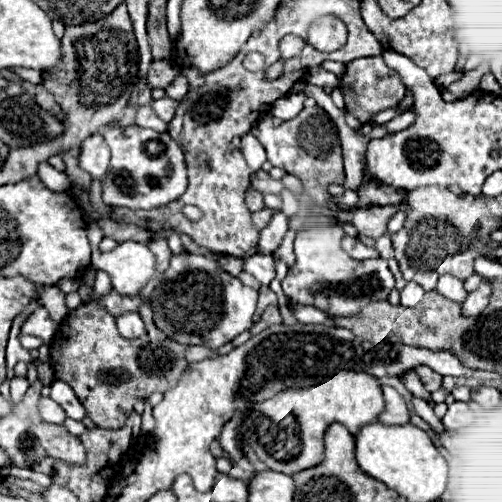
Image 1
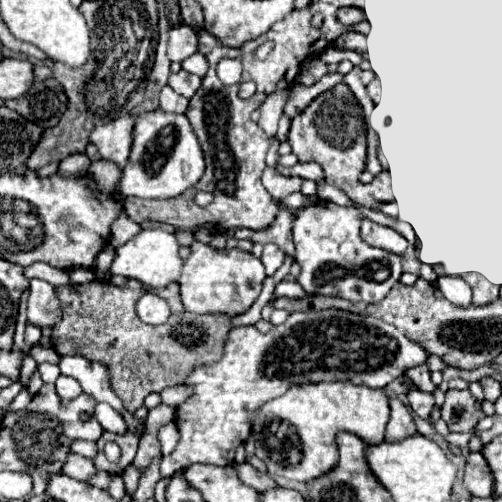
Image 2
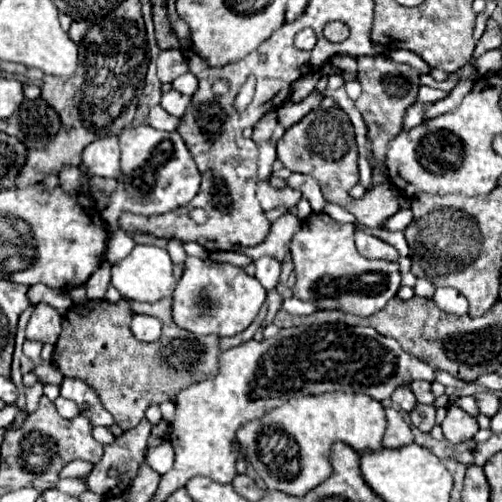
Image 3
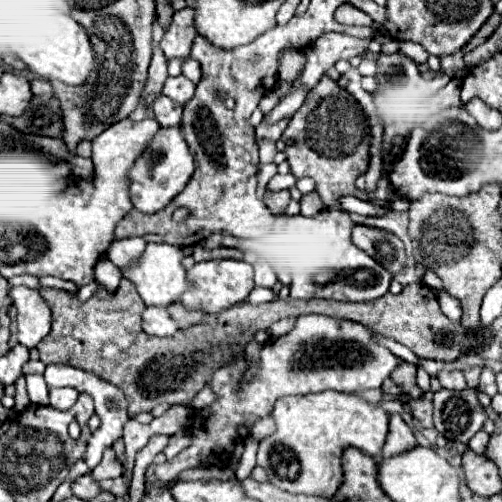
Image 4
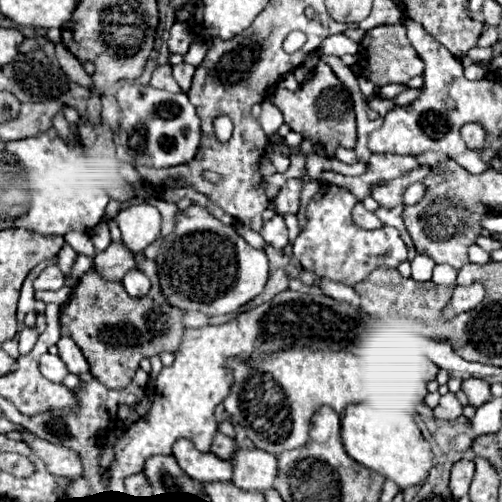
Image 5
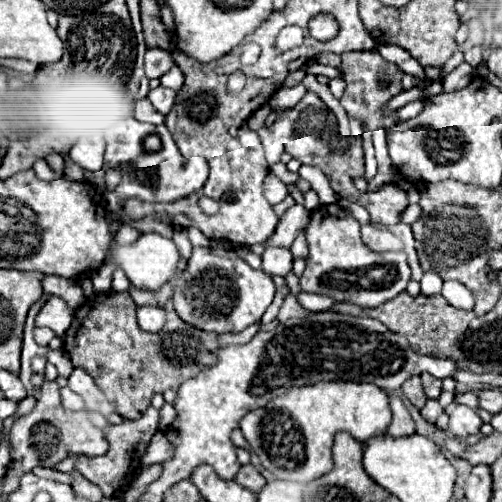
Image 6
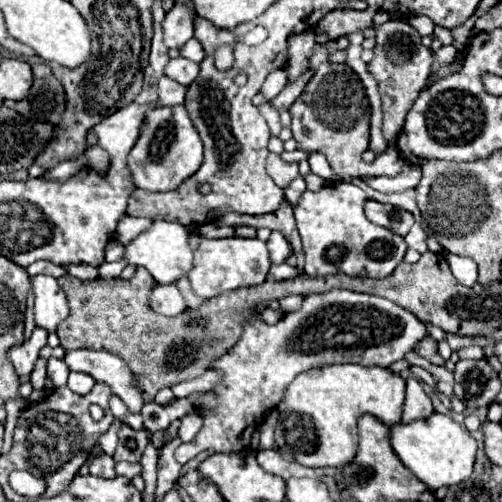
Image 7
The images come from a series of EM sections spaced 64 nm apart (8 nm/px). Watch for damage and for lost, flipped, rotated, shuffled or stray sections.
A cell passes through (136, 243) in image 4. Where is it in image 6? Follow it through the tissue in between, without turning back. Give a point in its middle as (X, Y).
(127, 235)

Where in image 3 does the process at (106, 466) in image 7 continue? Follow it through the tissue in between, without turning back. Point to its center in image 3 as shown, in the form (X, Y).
(73, 487)

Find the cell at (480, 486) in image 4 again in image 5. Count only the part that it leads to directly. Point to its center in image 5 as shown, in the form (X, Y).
(464, 472)

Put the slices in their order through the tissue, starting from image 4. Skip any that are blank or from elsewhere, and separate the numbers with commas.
4, 7, 2, 3, 6, 1, 5

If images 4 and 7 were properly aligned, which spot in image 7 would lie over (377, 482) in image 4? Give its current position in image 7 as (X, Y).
(398, 453)

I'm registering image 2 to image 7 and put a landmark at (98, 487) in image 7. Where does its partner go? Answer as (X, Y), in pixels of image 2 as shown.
(80, 492)

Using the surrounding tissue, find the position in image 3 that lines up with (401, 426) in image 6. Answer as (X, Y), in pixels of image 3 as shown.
(394, 433)

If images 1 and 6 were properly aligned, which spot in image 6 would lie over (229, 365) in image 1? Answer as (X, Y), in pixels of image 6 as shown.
(247, 356)

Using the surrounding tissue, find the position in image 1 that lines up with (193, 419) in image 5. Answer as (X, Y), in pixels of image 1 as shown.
(188, 456)

